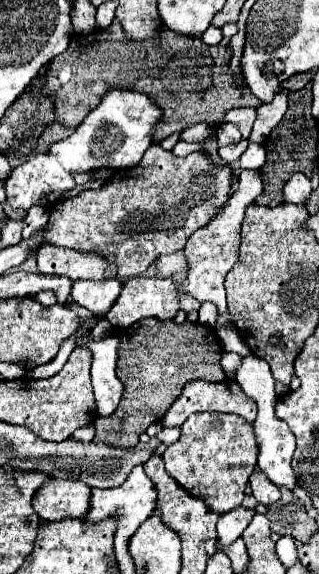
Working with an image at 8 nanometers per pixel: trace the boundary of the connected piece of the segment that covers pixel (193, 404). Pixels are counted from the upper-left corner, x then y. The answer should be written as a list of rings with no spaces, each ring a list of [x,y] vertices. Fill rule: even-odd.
[[[192,380],[184,386],[180,398],[176,398],[176,402],[168,408],[168,412],[162,418],[162,426],[166,428],[174,428],[174,426],[182,426],[186,422],[186,418],[194,412],[232,412],[238,414],[242,418],[248,418],[248,422],[256,420],[256,402],[252,402],[252,398],[248,398],[238,382],[234,380],[224,380],[220,384],[216,382],[208,382],[208,380]]]

